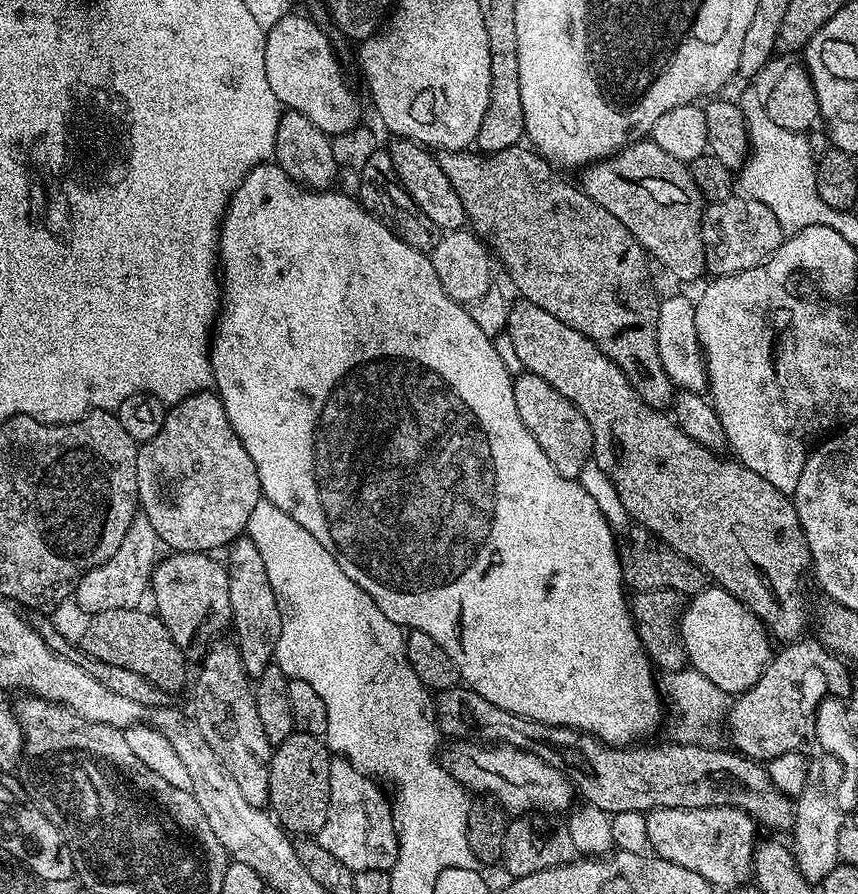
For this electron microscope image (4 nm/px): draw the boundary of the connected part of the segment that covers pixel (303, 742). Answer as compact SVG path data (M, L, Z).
M292 731L284 741L275 745L269 764L268 804L281 828L289 834L316 834L326 822L330 810L329 749L319 736Z

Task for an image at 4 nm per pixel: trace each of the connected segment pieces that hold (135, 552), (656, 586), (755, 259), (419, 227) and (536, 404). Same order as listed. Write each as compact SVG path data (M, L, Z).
M137 514L132 519L130 530L126 530L126 538L122 538L122 546L118 546L118 550L114 550L111 558L106 558L106 562L102 562L98 566L94 566L94 570L90 570L76 584L74 593L74 601L87 614L95 614L102 610L122 610L123 608L134 608L141 603L143 596L147 597L150 592L152 582L152 572L156 569L158 563L158 555L156 551L161 551L162 545L158 534L154 530L154 526L150 526L147 516Z
M639 526L629 527L628 530L625 536L619 537L618 551L624 582L629 589L636 592L678 590L685 598L691 598L709 587L708 573L703 572L697 564L690 562L682 554L678 554L678 550L663 544L650 530Z
M733 194L727 200L705 207L702 231L707 249L706 268L713 277L733 276L742 270L757 268L769 260L786 239L783 226L774 218L774 210L743 194Z
M378 150L374 154L370 154L370 162L366 162L366 166L362 166L358 170L360 176L360 192L358 191L358 199L369 212L379 216L380 221L394 233L398 238L402 238L402 242L406 242L414 250L428 254L431 253L433 246L440 240L442 235L441 229L434 226L434 222L430 222L430 218L426 218L426 214L422 214L422 210L418 210L418 206L410 198L410 194L406 194L406 190L400 185L398 174L394 170L394 162L390 162L390 154L386 150Z
M521 371L512 381L512 389L518 414L530 434L534 434L534 442L542 446L542 454L550 458L550 466L566 478L577 479L593 459L592 431L582 410L554 390L546 378L538 378L538 374L533 372Z

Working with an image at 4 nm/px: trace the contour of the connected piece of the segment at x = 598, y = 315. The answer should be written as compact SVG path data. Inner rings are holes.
M518 143L506 150L487 154L477 154L472 150L444 150L439 153L438 159L442 166L442 174L450 178L450 186L454 186L454 190L458 190L458 198L462 198L462 206L468 215L467 223L471 225L477 236L486 241L498 260L498 255L500 255L500 260L504 263L504 268L508 271L513 286L520 291L519 295L525 300L534 302L534 306L542 306L542 310L550 310L550 314L554 314L558 322L566 322L566 326L574 326L574 330L586 334L586 338L590 338L598 346L598 350L602 350L602 354L606 354L606 358L613 360L618 370L626 374L630 386L634 386L642 402L646 402L651 408L671 409L674 404L674 385L672 379L666 374L662 366L662 358L658 354L658 309L660 309L661 297L656 296L651 282L648 281L647 264L650 264L650 257L642 245L636 241L634 234L630 234L630 230L626 230L626 226L622 226L622 222L618 222L618 218L614 218L610 210L598 206L598 202L594 202L594 198L586 195L583 188L575 183L567 184L559 176L561 173L531 146Z

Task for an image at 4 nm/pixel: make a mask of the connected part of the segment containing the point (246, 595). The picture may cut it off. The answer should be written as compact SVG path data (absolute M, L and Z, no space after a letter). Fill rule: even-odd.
M248 535L239 536L227 549L226 555L232 611L230 628L236 631L234 643L240 651L244 672L249 678L255 678L274 663L278 638L282 634L282 614L274 590L270 590L270 578L266 578L262 554L258 554L258 546L254 546Z

